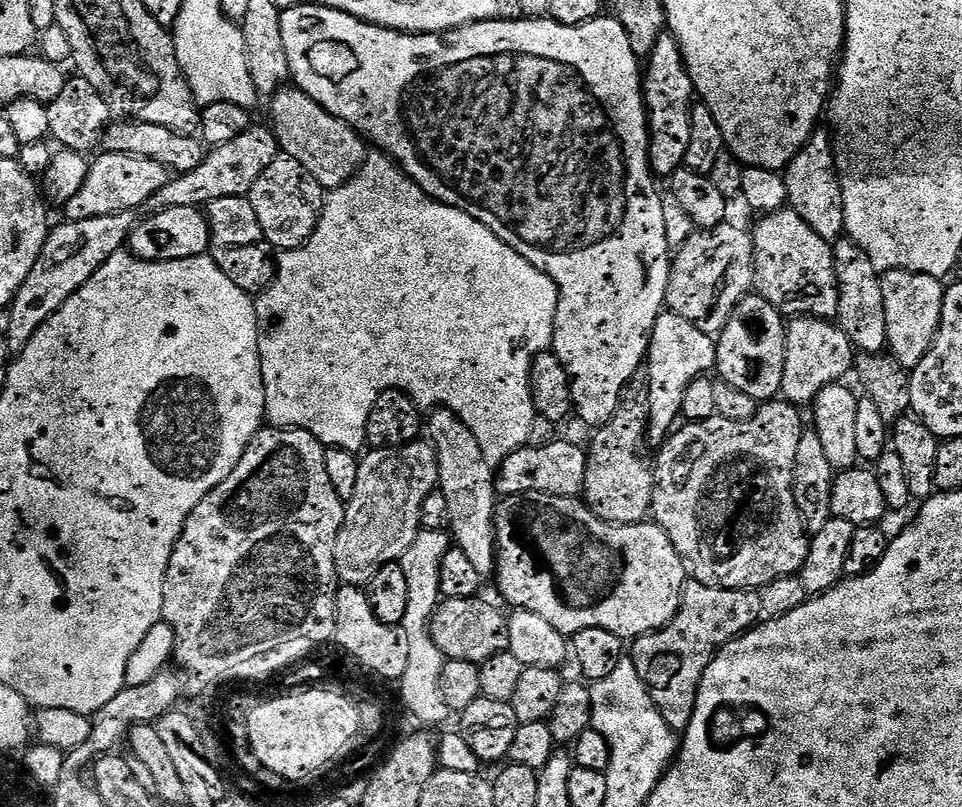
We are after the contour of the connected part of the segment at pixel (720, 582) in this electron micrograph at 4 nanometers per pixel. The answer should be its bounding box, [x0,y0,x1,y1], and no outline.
[652,398,810,590]

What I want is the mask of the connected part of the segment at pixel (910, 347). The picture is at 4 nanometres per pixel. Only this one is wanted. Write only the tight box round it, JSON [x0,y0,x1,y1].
[882,268,946,365]

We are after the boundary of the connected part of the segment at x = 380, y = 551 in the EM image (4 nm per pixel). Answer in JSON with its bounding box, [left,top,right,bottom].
[337,446,438,585]

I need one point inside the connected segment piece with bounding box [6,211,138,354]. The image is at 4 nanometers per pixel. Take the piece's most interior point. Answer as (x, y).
(75, 251)

